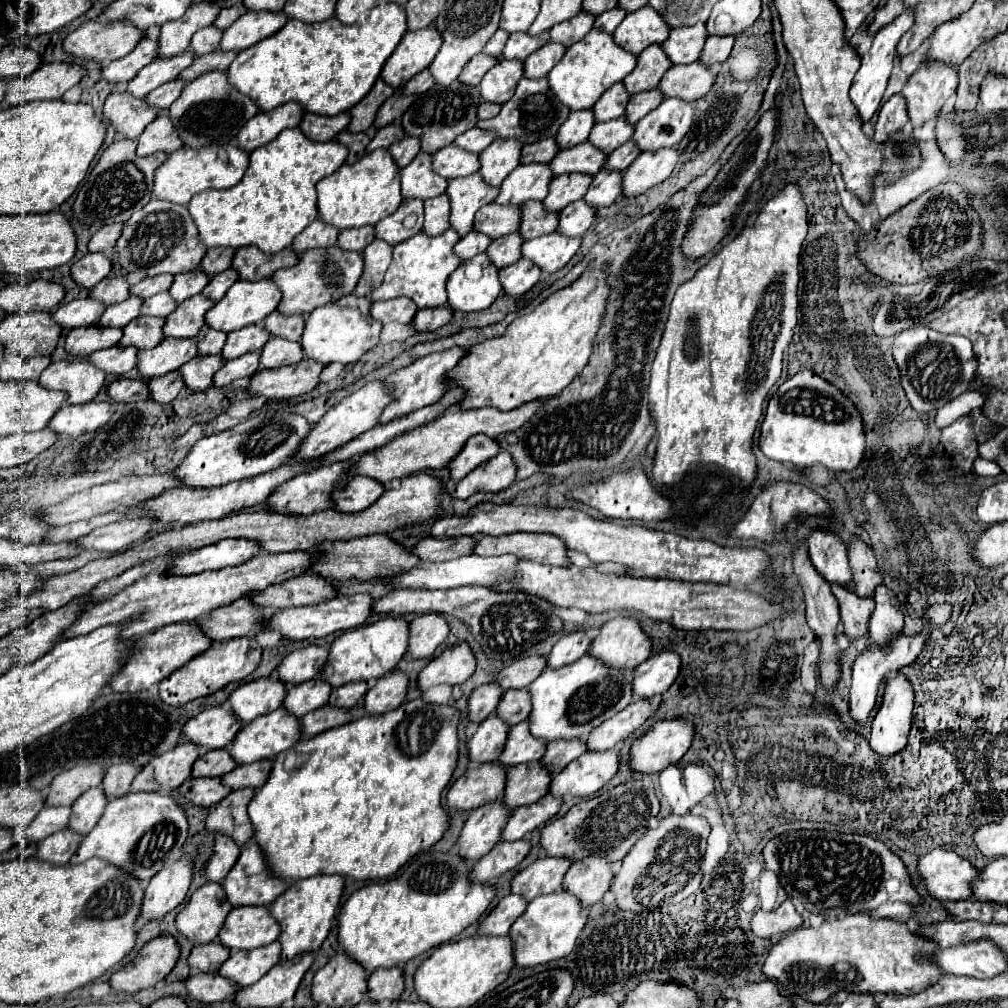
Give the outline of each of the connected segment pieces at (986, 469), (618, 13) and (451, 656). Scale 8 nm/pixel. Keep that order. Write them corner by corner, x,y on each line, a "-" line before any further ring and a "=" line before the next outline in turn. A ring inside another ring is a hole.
977,458
973,464
973,471
978,476
991,476
995,477
1003,472
1001,467
994,461
=
615,7
615,9
611,9
611,11
605,11
605,13
597,15
597,17
595,17
595,25
593,25
593,27
603,29
605,33
613,33
613,31
615,31
615,27
623,21
623,17
625,17
625,15
627,15
627,13
625,13
623,9
=
459,643
445,649
439,657
431,659
417,677
419,691
427,691
435,685
463,683
475,671
475,657
467,643

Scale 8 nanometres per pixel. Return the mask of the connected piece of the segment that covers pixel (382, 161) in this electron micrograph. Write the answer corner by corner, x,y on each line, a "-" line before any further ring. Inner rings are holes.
387,149
365,153
357,163
341,165
335,173
317,183
319,219
341,231
347,227
351,229
351,227
375,225
377,221
397,211
401,201
403,197
401,197
399,169

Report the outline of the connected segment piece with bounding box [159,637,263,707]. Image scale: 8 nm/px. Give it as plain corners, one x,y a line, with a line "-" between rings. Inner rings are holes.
239,637
239,639
221,641
221,643
215,641
211,649
197,655
195,659
191,659
191,663
187,663
167,679
163,679
163,683
159,683
159,697
167,701
167,705
179,707
197,697
211,695
217,689
223,689
227,683
245,679
249,673
253,673
261,661
261,653
263,653
263,647
251,637

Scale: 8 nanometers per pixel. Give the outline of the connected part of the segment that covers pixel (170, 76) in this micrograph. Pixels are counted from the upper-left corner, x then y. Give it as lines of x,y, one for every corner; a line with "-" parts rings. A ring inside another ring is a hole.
181,53
173,59
159,59
149,63
147,67
143,67
131,81
127,81
127,89
125,93
131,93
133,97
143,99
145,95
149,95
153,89
161,87
163,83
173,81
185,67
191,65
193,61
193,53

